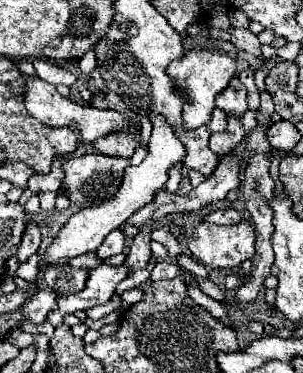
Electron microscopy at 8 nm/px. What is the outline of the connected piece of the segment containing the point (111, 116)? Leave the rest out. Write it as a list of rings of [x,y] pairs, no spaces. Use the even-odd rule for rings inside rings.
[[[28,77],[26,83],[24,83],[24,105],[26,105],[26,111],[44,125],[72,127],[72,129],[78,127],[82,141],[86,141],[86,143],[92,143],[94,139],[102,137],[102,135],[108,135],[112,131],[120,131],[120,129],[134,131],[132,127],[128,127],[128,121],[126,121],[126,117],[122,113],[112,111],[112,109],[94,109],[94,107],[82,105],[82,103],[76,103],[70,97],[62,97],[56,91],[54,85],[50,85],[50,83],[46,83],[46,81],[38,79],[38,77]]]

